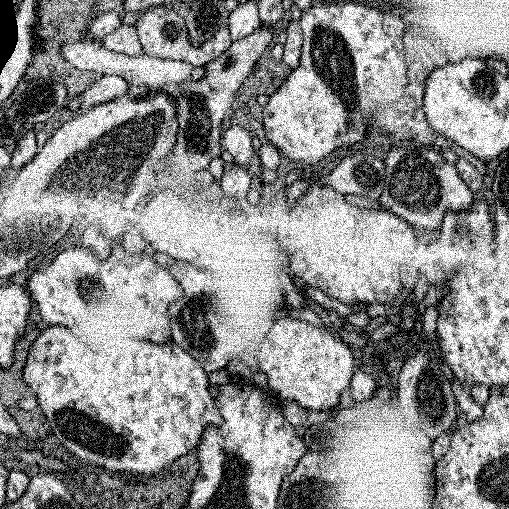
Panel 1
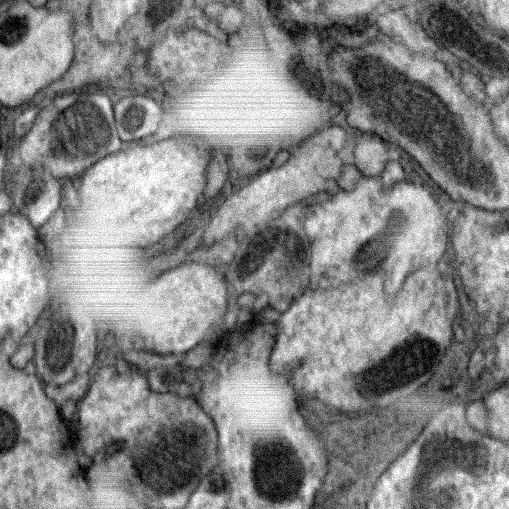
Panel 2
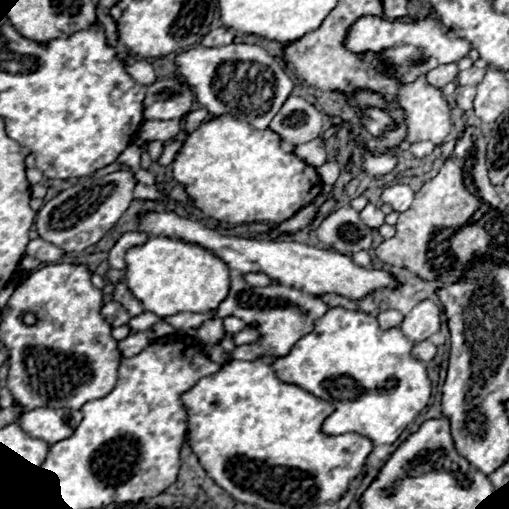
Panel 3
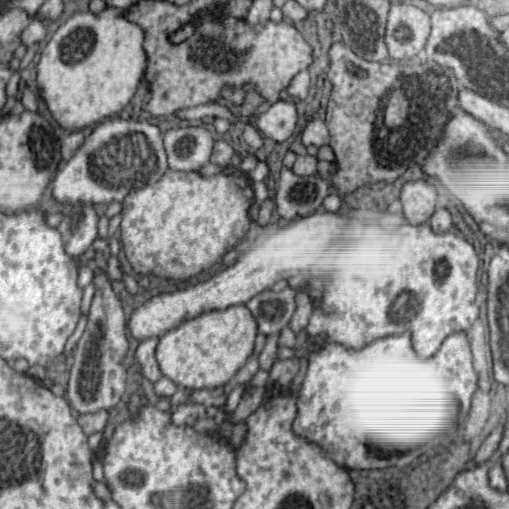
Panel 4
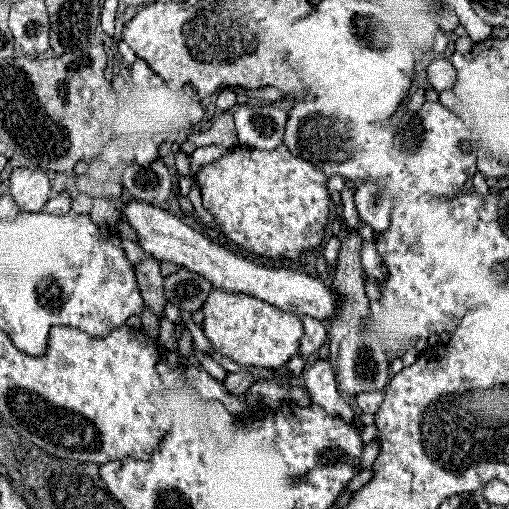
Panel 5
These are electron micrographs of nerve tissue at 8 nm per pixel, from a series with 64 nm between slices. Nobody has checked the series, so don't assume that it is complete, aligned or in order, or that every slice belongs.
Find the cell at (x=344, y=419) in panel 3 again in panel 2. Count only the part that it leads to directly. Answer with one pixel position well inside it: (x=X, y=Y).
(x=400, y=230)

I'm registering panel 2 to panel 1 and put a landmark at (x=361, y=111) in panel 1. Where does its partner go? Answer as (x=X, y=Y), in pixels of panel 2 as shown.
(x=134, y=53)

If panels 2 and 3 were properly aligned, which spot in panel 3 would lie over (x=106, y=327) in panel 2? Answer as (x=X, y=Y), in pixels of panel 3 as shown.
(x=119, y=235)

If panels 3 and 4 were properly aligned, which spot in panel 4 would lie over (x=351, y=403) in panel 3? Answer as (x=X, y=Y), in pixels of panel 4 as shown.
(x=425, y=311)

